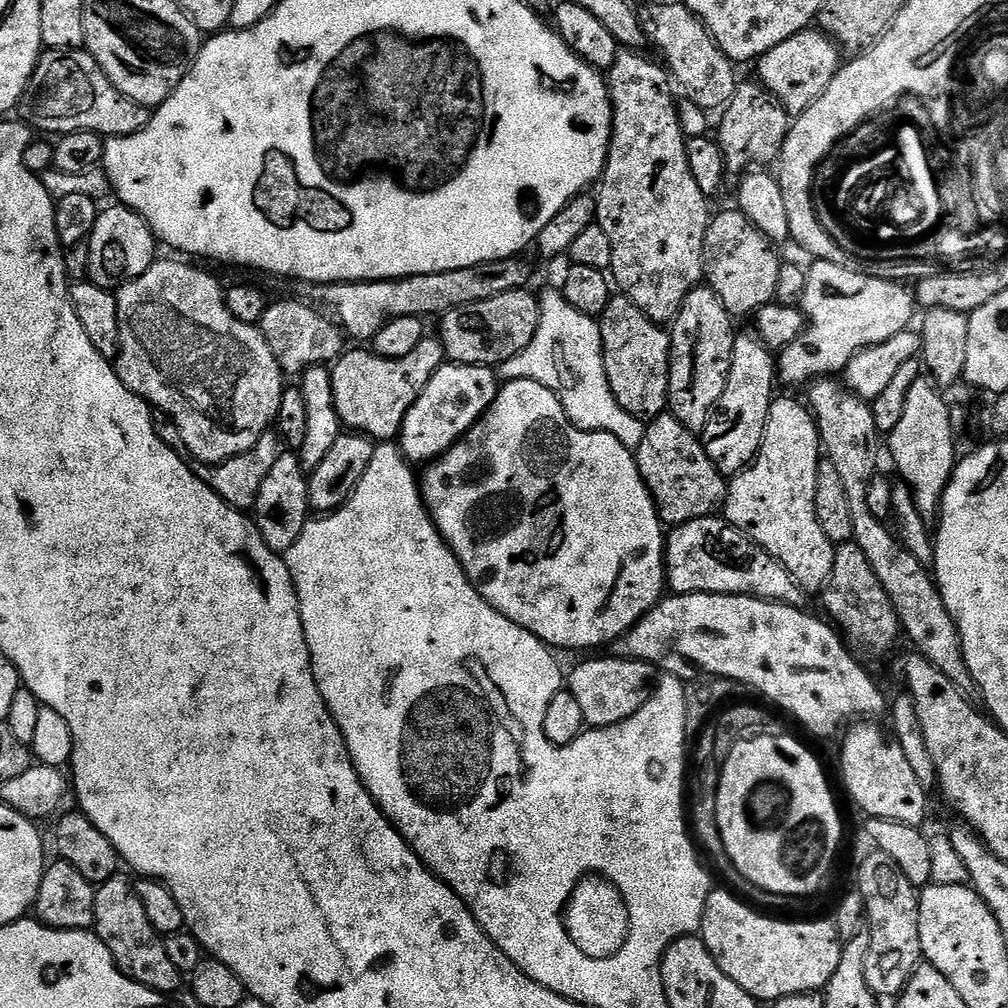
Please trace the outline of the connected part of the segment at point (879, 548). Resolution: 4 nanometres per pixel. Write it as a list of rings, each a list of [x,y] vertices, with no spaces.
[[[821,378],[815,381],[807,392],[806,404],[816,417],[816,426],[820,429],[820,442],[826,459],[832,463],[834,470],[838,470],[838,478],[842,478],[842,486],[850,502],[850,518],[854,518],[852,540],[862,550],[862,554],[866,554],[874,574],[878,574],[878,582],[882,582],[886,594],[892,599],[903,635],[912,639],[912,644],[916,647],[913,649],[919,655],[938,666],[938,670],[942,670],[948,678],[959,684],[961,689],[971,689],[972,676],[968,673],[964,661],[960,635],[950,610],[946,610],[946,602],[942,602],[933,573],[904,548],[897,533],[890,532],[888,526],[876,518],[867,505],[869,484],[879,471],[880,433],[874,426],[871,407],[855,392],[849,392],[836,378]]]

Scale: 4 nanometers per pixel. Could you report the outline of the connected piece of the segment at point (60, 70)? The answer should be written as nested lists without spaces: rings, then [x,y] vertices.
[[[87,50],[41,55],[32,76],[30,100],[31,96],[27,119],[37,133],[97,132],[105,138],[117,138],[141,132],[150,119],[149,109],[125,100]]]

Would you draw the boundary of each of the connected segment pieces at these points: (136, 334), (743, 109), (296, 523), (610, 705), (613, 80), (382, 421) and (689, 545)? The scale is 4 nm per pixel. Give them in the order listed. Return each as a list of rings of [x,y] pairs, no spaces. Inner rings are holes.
[[[164,258],[157,259],[156,263],[150,266],[150,270],[146,270],[146,274],[142,274],[137,280],[131,280],[128,284],[123,284],[116,292],[120,355],[116,357],[114,367],[121,382],[135,396],[141,396],[157,413],[167,416],[169,420],[176,423],[178,434],[182,434],[182,442],[186,442],[188,456],[191,459],[201,460],[202,463],[211,465],[221,464],[224,460],[246,454],[246,450],[255,446],[258,438],[262,438],[265,432],[275,425],[278,406],[282,402],[282,394],[286,387],[285,373],[281,372],[259,327],[255,324],[238,322],[238,318],[234,318],[226,306],[225,295],[225,289],[223,287],[220,289],[219,282],[208,273],[199,272],[188,264],[179,264],[176,260],[164,260]]]
[[[737,83],[734,98],[723,109],[722,115],[718,143],[724,154],[724,166],[729,177],[743,177],[749,170],[768,166],[771,160],[773,163],[779,157],[784,139],[788,136],[790,114],[763,84]]]
[[[292,450],[281,451],[278,462],[274,462],[270,474],[266,474],[262,490],[258,490],[254,519],[256,529],[270,550],[283,554],[290,550],[290,546],[294,546],[294,542],[298,542],[298,534],[302,534],[304,525],[310,519],[308,478],[309,473],[300,465],[299,455]]]
[[[609,654],[601,660],[584,660],[566,676],[566,688],[574,694],[589,729],[609,728],[630,718],[652,697],[654,669],[645,660],[622,660]]]
[[[624,50],[617,55],[611,68],[607,69],[606,83],[612,102],[612,143],[608,146],[608,160],[604,164],[604,174],[598,184],[600,193],[595,193],[594,196],[596,202],[595,223],[599,224],[602,230],[606,230],[606,238],[610,238],[610,246],[612,247],[610,276],[615,287],[623,295],[628,296],[630,302],[634,302],[634,306],[638,306],[638,310],[642,310],[642,314],[649,316],[655,324],[668,326],[680,313],[682,302],[686,302],[686,298],[695,288],[701,287],[704,280],[704,235],[708,229],[710,211],[708,212],[709,197],[700,189],[698,182],[694,182],[694,174],[690,170],[686,135],[684,136],[684,128],[680,125],[680,112],[676,109],[675,102],[672,101],[673,85],[670,83],[669,73],[659,63],[657,64],[652,60],[647,60],[644,56],[639,56],[636,50]]]
[[[436,338],[418,342],[418,350],[414,350],[414,354],[406,354],[406,358],[397,360],[382,358],[371,350],[345,351],[330,368],[334,406],[341,425],[373,442],[395,441],[410,406],[414,406],[432,375],[445,360],[444,347]]]
[[[707,516],[701,520],[691,520],[685,524],[677,524],[667,533],[666,580],[671,591],[676,594],[685,592],[713,592],[723,596],[756,596],[760,600],[774,600],[777,604],[803,605],[806,593],[797,584],[795,578],[782,566],[782,562],[768,553],[764,548],[749,540],[744,533],[723,518]]]

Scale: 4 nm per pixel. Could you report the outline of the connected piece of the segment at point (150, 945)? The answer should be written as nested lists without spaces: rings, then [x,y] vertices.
[[[123,875],[112,876],[96,888],[94,898],[94,931],[114,958],[124,976],[161,994],[173,994],[180,988],[182,973],[166,955],[164,937],[150,926],[142,900],[138,898],[133,881],[123,880]]]

